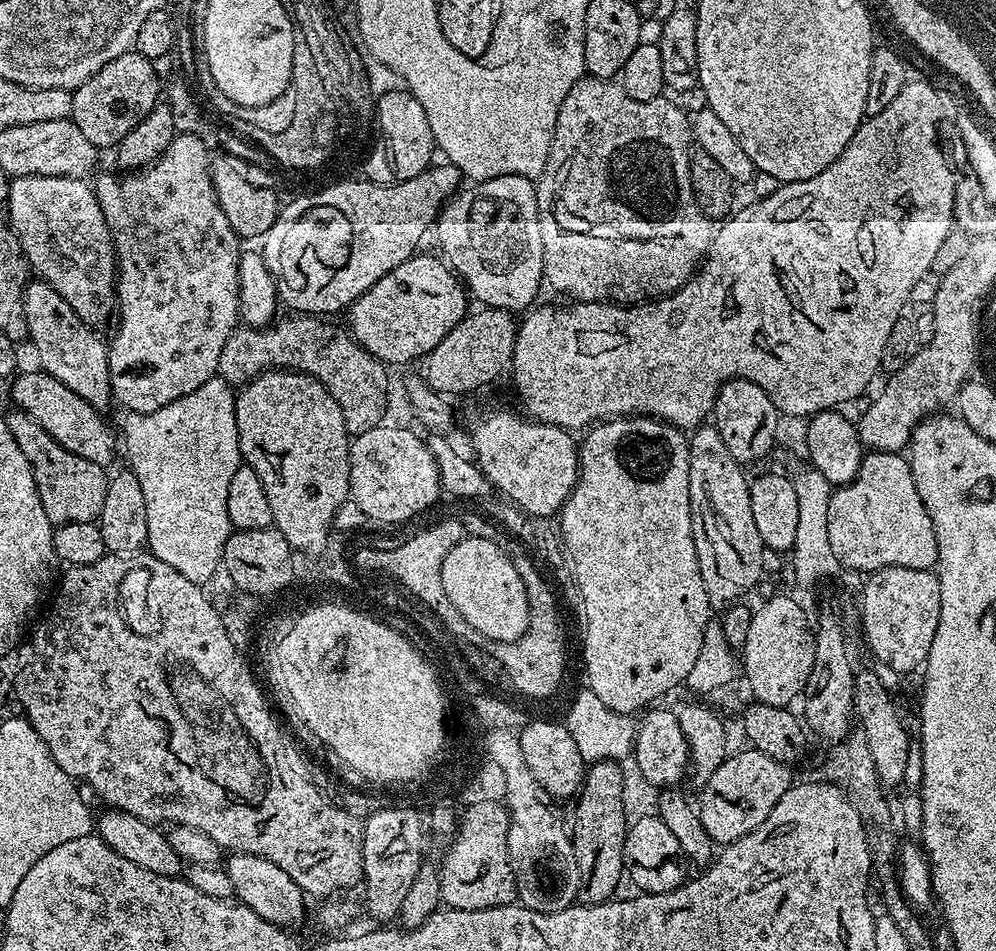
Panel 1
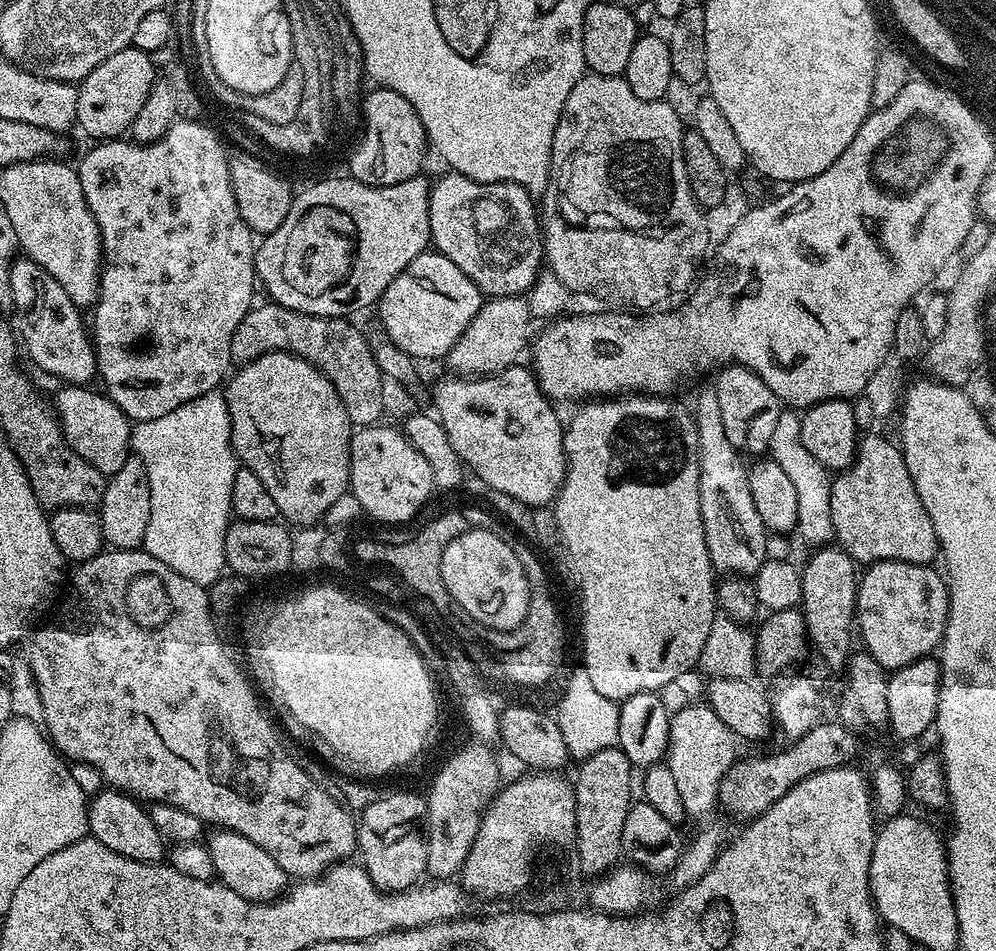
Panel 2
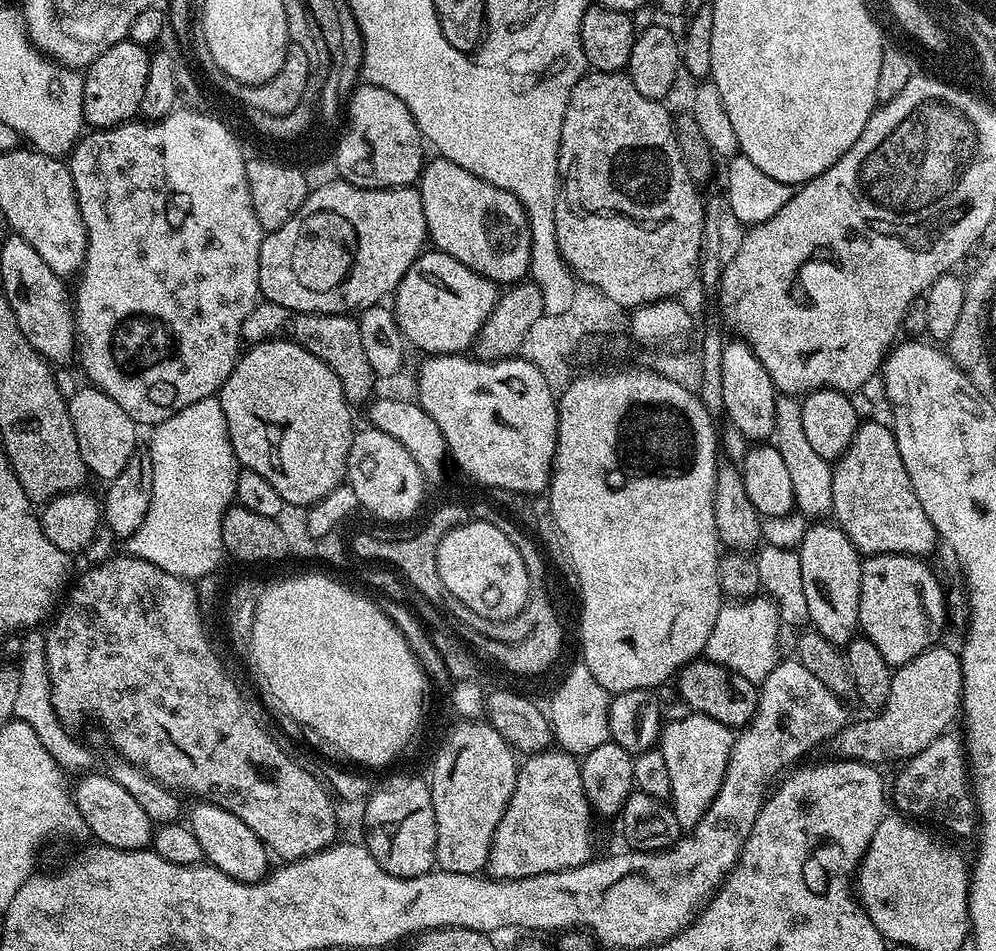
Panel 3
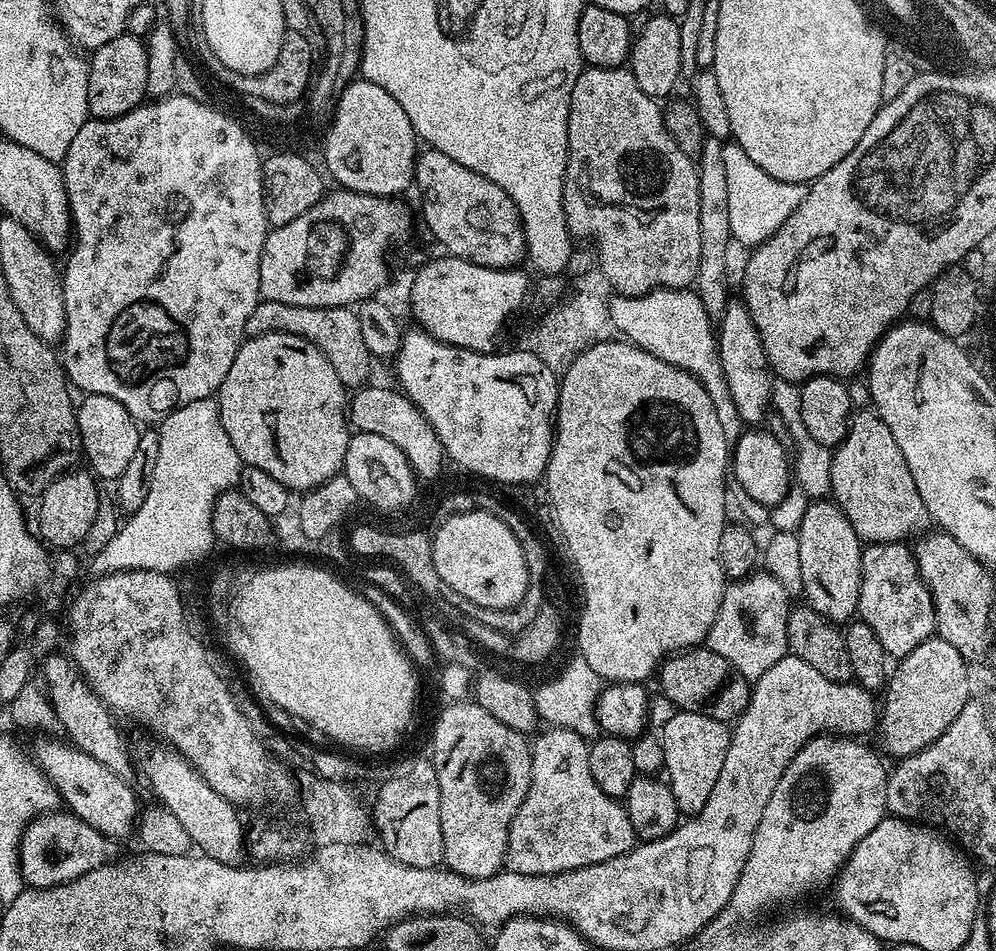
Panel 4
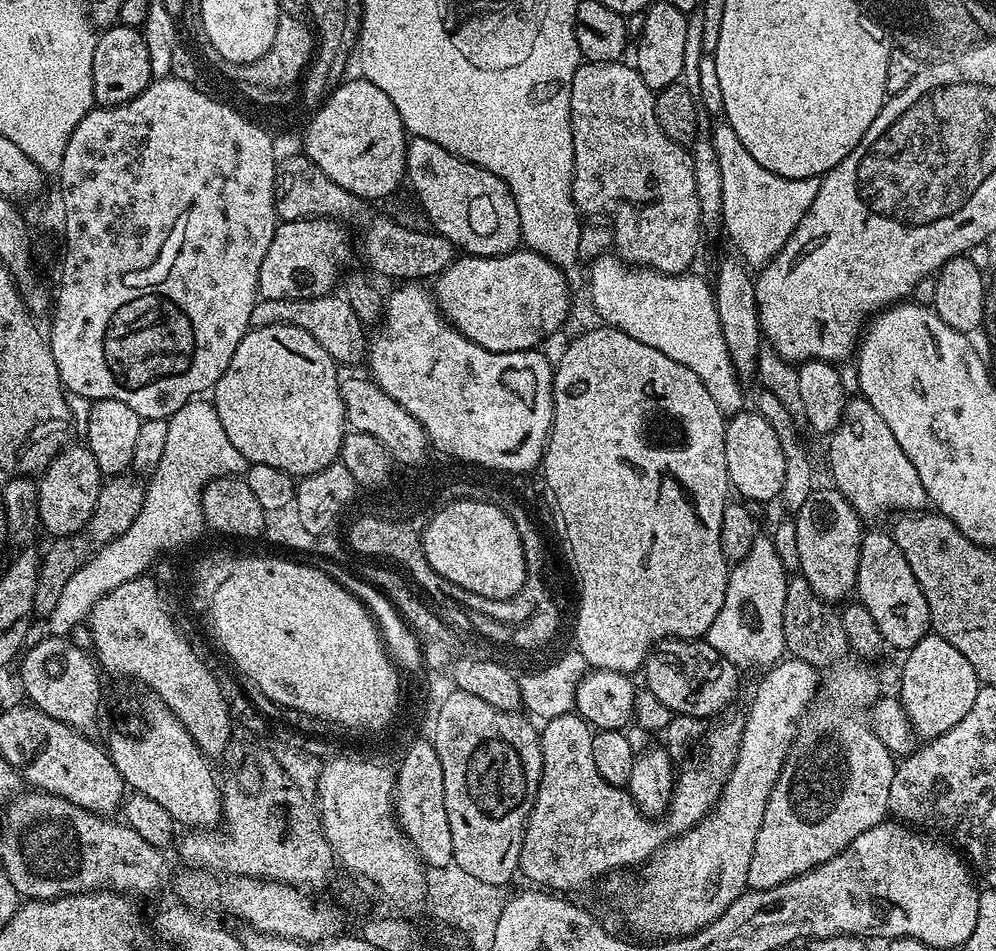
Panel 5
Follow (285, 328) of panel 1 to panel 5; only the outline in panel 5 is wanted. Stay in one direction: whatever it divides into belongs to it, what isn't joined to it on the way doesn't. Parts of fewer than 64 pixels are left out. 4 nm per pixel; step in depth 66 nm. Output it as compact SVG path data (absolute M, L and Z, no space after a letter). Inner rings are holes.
M343 294L298 298L297 300L257 299L254 310L250 310L251 327L261 328L279 324L289 324L306 330L312 335L314 342L322 346L322 350L332 355L337 365L356 364L359 360L361 363L365 359L366 336L364 340L364 331L366 331L366 325L358 318L358 314L354 314L354 306L350 306L347 296Z

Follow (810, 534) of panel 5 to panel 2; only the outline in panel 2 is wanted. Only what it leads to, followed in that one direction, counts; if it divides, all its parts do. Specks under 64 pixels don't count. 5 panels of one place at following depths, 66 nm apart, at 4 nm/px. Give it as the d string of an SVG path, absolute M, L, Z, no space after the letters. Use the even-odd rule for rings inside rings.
M824 546L808 560L800 573L802 613L808 628L808 639L828 664L843 665L853 651L856 618L856 585L858 565L839 546Z

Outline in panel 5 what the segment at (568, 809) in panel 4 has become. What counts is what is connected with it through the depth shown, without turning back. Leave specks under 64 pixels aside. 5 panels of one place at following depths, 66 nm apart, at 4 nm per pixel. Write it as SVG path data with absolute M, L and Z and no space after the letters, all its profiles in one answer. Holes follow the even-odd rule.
M570 711L547 721L547 723L543 725L544 728L541 727L539 729L540 749L542 750L542 778L540 779L540 785L538 786L538 794L534 798L534 806L530 810L528 824L524 828L524 841L522 842L522 850L520 851L520 866L518 869L519 875L521 877L524 875L525 878L532 883L529 885L539 886L544 890L551 890L556 894L572 894L568 892L574 891L575 888L584 888L587 886L587 884L594 883L596 879L599 881L601 878L607 877L609 874L615 873L617 870L632 870L637 866L643 865L644 861L649 860L650 857L653 856L653 854L655 854L663 844L668 843L670 837L680 836L686 830L694 828L696 823L699 822L699 820L704 816L708 815L710 809L715 806L716 799L722 794L724 783L730 774L730 770L734 766L736 755L738 754L738 746L740 745L740 730L742 727L741 721L739 719L723 720L724 719L721 719L719 721L721 724L718 725L712 733L711 731L707 733L706 741L708 740L708 749L701 754L700 764L692 764L689 766L689 768L682 769L681 772L679 769L678 775L674 780L672 798L668 801L666 815L663 818L656 819L645 816L644 813L640 811L640 807L638 807L637 804L632 801L631 794L628 793L628 791L626 791L623 787L611 785L610 782L603 780L597 767L594 766L593 751L591 749L591 740L594 732L584 719L582 719L575 711Z

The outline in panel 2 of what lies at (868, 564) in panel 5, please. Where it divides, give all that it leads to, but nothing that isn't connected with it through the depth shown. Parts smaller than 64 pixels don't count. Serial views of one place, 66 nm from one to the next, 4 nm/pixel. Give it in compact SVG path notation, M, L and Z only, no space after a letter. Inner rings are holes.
M883 560L859 573L854 624L859 639L864 639L863 647L885 670L905 668L939 649L948 621L948 585L934 569L926 564Z

